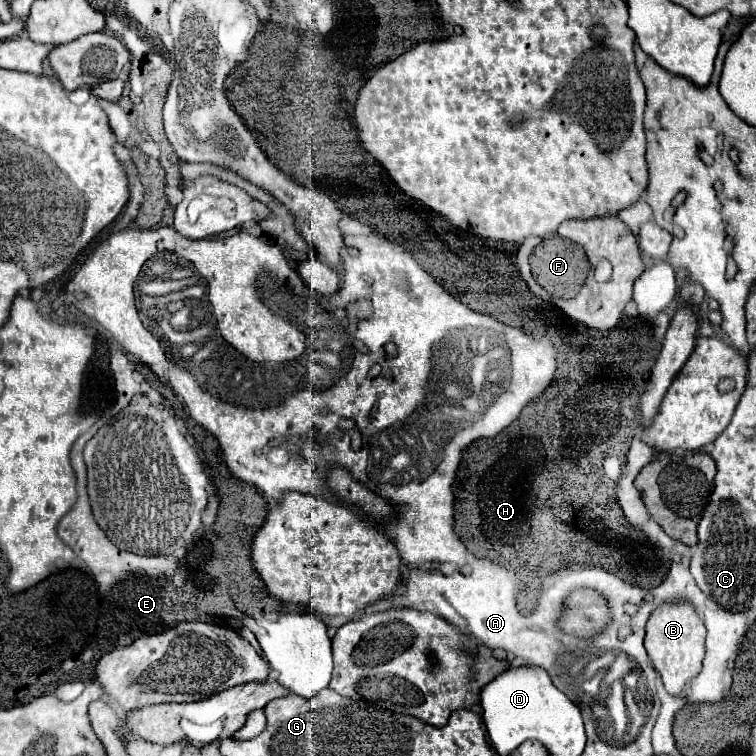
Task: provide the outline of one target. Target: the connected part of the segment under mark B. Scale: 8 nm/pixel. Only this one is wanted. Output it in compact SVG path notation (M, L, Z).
M662 604L656 612L652 612L648 624L646 624L646 640L644 646L648 650L648 656L656 668L656 672L662 676L664 688L672 696L680 696L686 688L686 684L698 676L702 670L704 660L704 638L706 628L696 610L686 604Z

